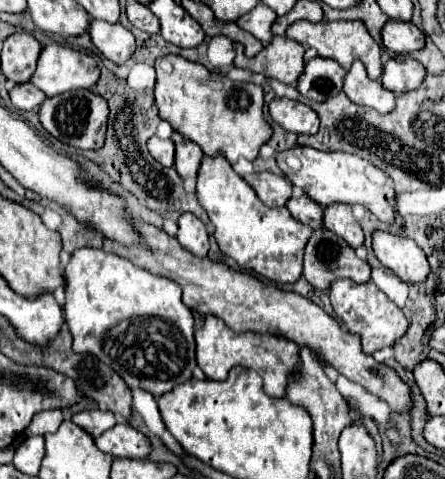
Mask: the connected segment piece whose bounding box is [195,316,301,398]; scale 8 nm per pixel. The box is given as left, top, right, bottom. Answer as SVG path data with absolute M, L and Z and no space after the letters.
M205 316L205 324L195 332L197 340L197 364L209 380L225 380L233 366L257 370L265 382L265 392L273 398L285 398L287 382L297 374L299 368L299 346L295 342L277 338L273 334L257 332L233 332L221 318Z

